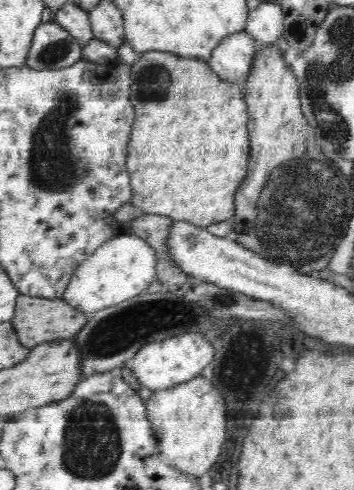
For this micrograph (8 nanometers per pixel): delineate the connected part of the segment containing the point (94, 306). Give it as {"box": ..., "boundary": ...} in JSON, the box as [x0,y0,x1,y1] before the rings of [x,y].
{"box":[63,234,157,316],"boundary":[[[132,234],[113,236],[84,259],[63,293],[63,300],[88,316],[142,295],[157,278],[156,250],[145,239]]]}

